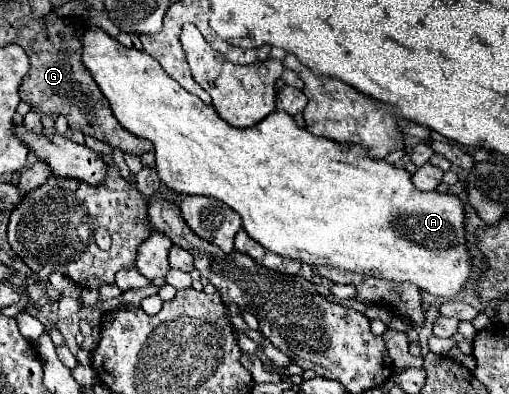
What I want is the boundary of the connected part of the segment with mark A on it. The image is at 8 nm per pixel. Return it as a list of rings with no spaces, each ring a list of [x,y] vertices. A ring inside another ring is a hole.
[[[89,27],[89,31],[83,35],[83,63],[91,71],[93,79],[97,81],[99,89],[103,91],[103,95],[109,99],[117,121],[125,129],[129,129],[131,133],[137,133],[137,137],[145,137],[145,139],[149,139],[155,145],[155,163],[157,163],[161,181],[165,181],[167,187],[175,189],[181,195],[209,195],[209,197],[221,199],[225,205],[229,205],[233,211],[237,211],[241,215],[241,219],[245,223],[245,231],[249,233],[249,237],[255,239],[265,249],[269,249],[271,253],[277,253],[281,257],[299,259],[299,261],[303,261],[303,263],[307,263],[311,267],[325,265],[325,267],[337,267],[337,269],[345,269],[345,271],[363,273],[363,275],[377,277],[377,279],[397,281],[397,283],[405,283],[407,281],[407,283],[417,285],[421,291],[427,291],[427,293],[431,293],[435,297],[441,297],[441,299],[457,299],[457,297],[463,295],[465,283],[473,275],[473,257],[471,257],[471,253],[467,249],[467,239],[465,239],[465,207],[463,207],[463,203],[461,203],[461,199],[457,195],[439,193],[439,191],[419,191],[419,189],[415,189],[415,185],[411,181],[411,173],[407,169],[393,167],[385,159],[369,157],[369,149],[363,147],[363,145],[347,145],[347,143],[333,141],[329,137],[317,137],[307,127],[299,127],[295,123],[295,119],[287,111],[273,111],[261,123],[257,123],[253,127],[247,127],[247,129],[229,127],[217,115],[213,105],[205,105],[197,95],[187,93],[177,81],[173,81],[165,73],[165,69],[159,65],[159,61],[155,61],[145,51],[127,49],[115,37],[107,35],[99,27]]]

